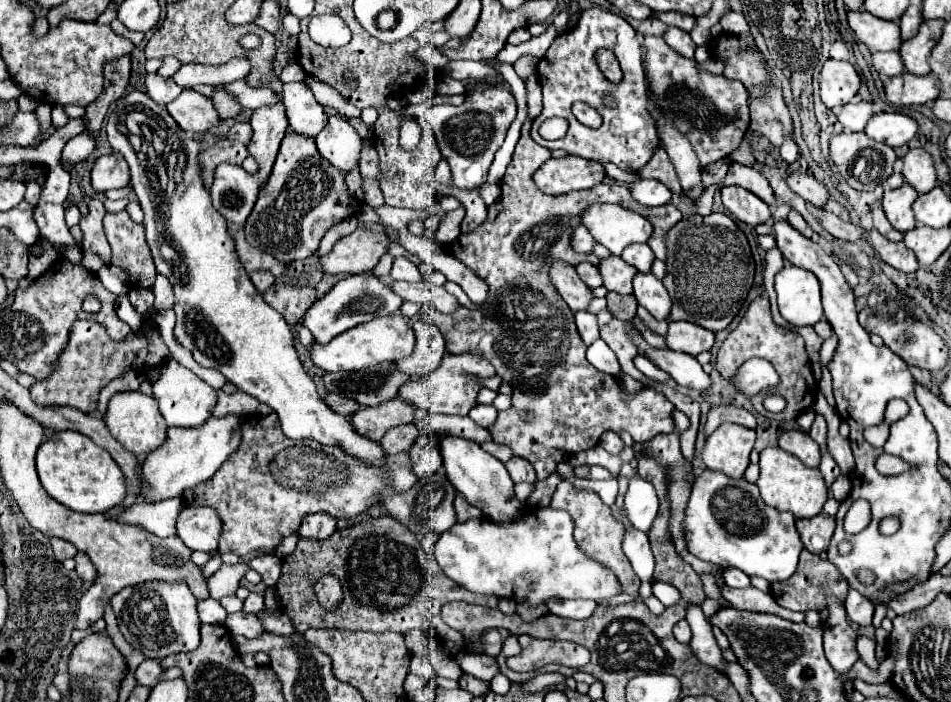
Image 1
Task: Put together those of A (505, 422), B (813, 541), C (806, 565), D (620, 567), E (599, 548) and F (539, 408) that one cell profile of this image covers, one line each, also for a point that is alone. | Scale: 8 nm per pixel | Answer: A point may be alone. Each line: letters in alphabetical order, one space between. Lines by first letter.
A F
B
C
D E

